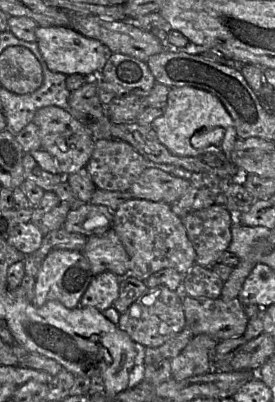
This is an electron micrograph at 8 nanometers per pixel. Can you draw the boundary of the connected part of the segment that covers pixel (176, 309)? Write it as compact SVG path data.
M166 287L149 289L129 310L120 314L117 326L143 347L159 347L178 335L186 325L182 299L181 292Z

